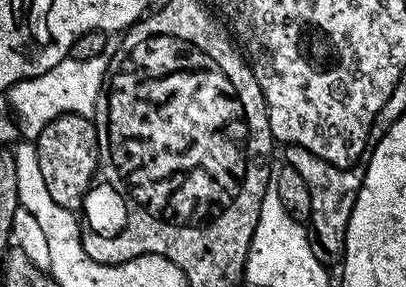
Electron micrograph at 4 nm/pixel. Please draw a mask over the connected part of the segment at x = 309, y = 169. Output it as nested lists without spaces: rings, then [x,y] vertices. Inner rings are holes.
[[[289,144],[283,151],[283,163],[298,170],[298,174],[302,174],[306,182],[306,190],[310,190],[310,232],[314,254],[325,266],[339,265],[344,259],[350,214],[356,205],[360,184],[364,181],[363,171],[356,166],[339,168],[330,162],[319,160],[314,154],[310,154],[310,150],[297,144]]]

